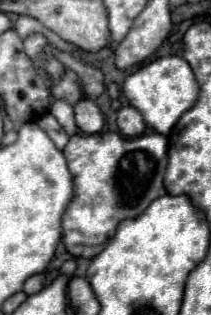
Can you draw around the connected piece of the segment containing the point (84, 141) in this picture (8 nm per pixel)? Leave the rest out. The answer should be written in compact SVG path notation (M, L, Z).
M96 133L96 135L72 135L64 157L68 161L68 169L74 177L74 197L64 211L62 229L64 229L64 245L74 257L94 257L96 251L86 251L102 247L106 241L114 237L116 225L126 217L138 217L154 199L166 193L164 189L164 173L166 173L166 159L168 159L168 141L160 133L146 133L134 139L126 139L120 133Z

